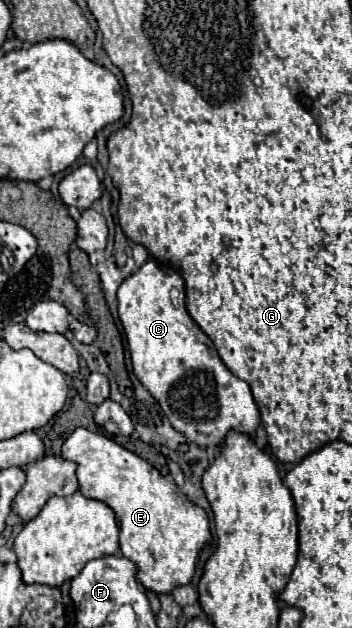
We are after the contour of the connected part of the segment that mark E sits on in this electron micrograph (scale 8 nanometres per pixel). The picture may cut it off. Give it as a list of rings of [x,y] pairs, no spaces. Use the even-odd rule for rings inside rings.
[[[77,428],[65,440],[61,458],[77,464],[79,492],[85,498],[105,502],[115,512],[119,520],[119,548],[137,566],[139,584],[157,594],[169,594],[173,588],[191,582],[197,556],[211,540],[203,508],[189,502],[175,482],[161,476],[147,460],[87,428]]]

